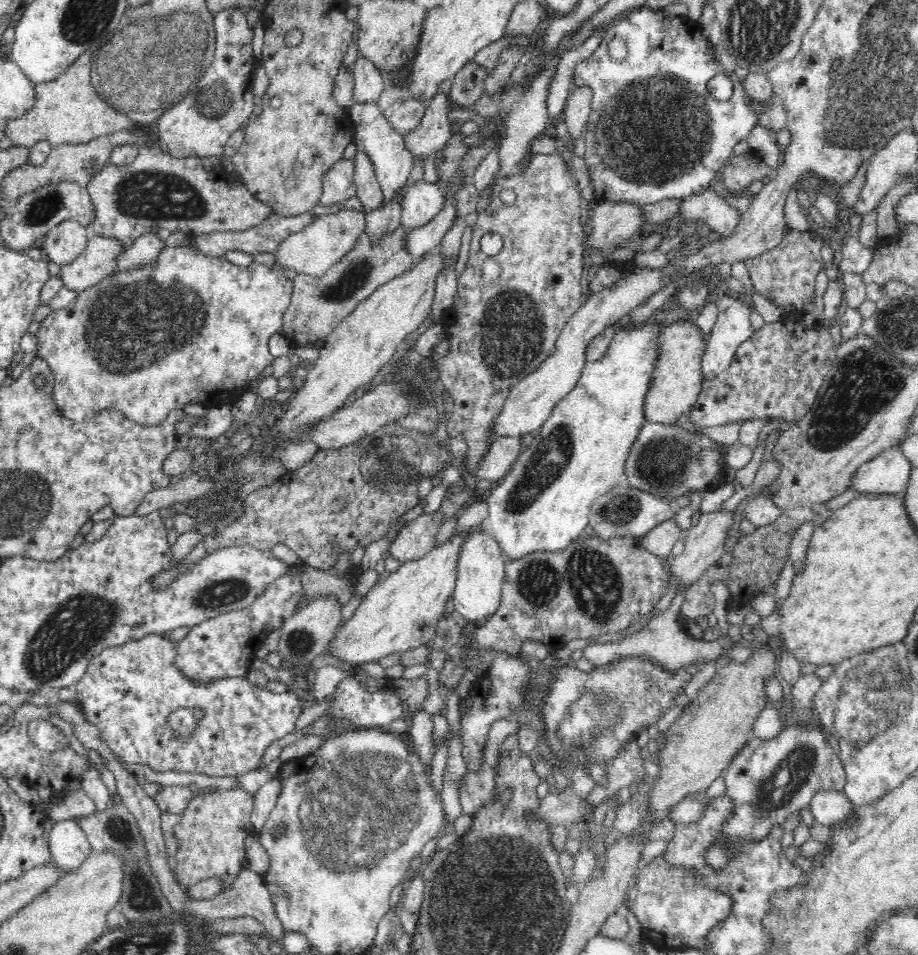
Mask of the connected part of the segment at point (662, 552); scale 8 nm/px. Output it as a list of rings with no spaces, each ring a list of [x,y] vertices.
[[[666,520],[658,526],[650,529],[644,536],[641,536],[641,544],[653,554],[666,560],[670,559],[672,549],[685,533],[680,529],[675,520]]]

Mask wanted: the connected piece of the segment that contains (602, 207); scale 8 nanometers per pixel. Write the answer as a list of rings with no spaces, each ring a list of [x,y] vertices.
[[[598,202],[592,212],[590,232],[583,240],[583,252],[610,252],[624,240],[635,236],[643,224],[639,205],[627,202]]]

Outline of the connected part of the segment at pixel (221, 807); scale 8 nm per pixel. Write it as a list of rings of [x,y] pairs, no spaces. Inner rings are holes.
[[[238,786],[220,788],[196,793],[189,800],[184,812],[178,816],[178,822],[172,828],[173,838],[178,842],[176,850],[176,868],[173,873],[177,883],[187,888],[202,880],[217,878],[221,886],[220,893],[232,888],[233,882],[246,868],[246,838],[254,833],[250,826],[250,812],[253,799]]]

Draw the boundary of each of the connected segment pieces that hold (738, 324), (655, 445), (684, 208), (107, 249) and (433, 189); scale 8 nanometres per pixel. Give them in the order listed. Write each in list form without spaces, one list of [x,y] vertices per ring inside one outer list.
[[[725,293],[716,300],[718,307],[718,318],[713,326],[712,332],[706,335],[703,353],[700,359],[700,370],[704,380],[708,381],[719,375],[725,368],[730,366],[734,358],[737,346],[749,339],[754,327],[750,323],[752,308],[747,301]]]
[[[684,418],[667,425],[644,420],[623,469],[630,489],[671,503],[680,496],[690,500],[695,497],[701,499],[731,479],[725,455],[720,453],[720,444],[702,436],[696,426],[690,425]]]
[[[708,188],[700,194],[680,199],[677,215],[680,222],[709,223],[713,230],[728,238],[735,230],[740,212]]]
[[[91,234],[84,250],[82,250],[82,252],[73,261],[61,264],[60,268],[58,268],[57,276],[62,280],[64,287],[68,288],[72,292],[86,290],[88,287],[92,287],[94,284],[100,282],[105,275],[110,275],[116,272],[115,256],[118,253],[122,252],[117,240]]]
[[[417,181],[408,188],[402,202],[401,222],[406,230],[424,226],[440,212],[445,194],[437,183]]]

